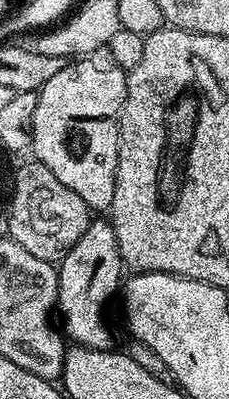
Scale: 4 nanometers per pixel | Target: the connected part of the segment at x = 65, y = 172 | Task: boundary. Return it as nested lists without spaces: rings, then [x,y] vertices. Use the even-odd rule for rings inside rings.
[[[70,61],[37,91],[36,117],[34,118],[33,154],[52,171],[53,176],[82,197],[90,209],[102,213],[112,201],[116,189],[118,168],[118,117],[122,114],[126,96],[127,72],[113,65],[97,67],[94,61]]]

